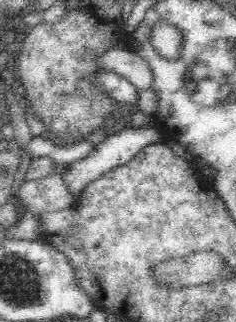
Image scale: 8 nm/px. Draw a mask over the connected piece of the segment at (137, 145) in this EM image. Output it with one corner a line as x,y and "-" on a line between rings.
128,127
121,129
116,134
109,135
99,144
99,148
91,156
87,156
87,160
79,160
68,163
65,166
67,187
71,188
71,195
73,195
74,199
79,197
93,180
96,180
99,176
113,168
118,168
119,166
124,166
127,162
131,162
143,148
152,143
160,143
162,140
163,137
160,132
151,127

